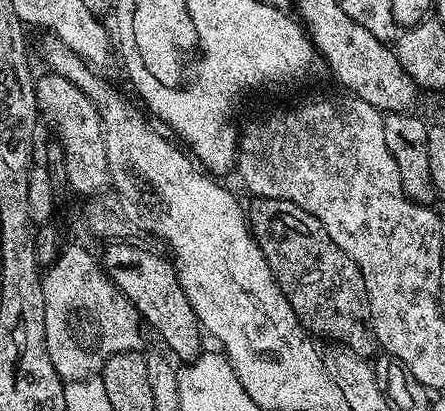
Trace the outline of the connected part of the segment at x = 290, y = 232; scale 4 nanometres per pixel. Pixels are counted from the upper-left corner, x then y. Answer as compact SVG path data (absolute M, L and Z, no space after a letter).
M254 198L251 203L248 206L250 232L303 326L319 339L326 338L322 340L366 352L372 346L372 331L368 325L370 305L358 262L348 257L344 248L328 236L324 224L304 212L304 208L283 198Z

